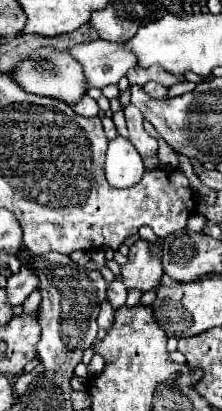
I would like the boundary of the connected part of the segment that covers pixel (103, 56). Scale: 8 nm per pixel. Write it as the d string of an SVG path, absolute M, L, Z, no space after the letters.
M106 40L76 44L72 48L66 48L66 52L84 68L88 88L118 84L118 80L132 68L130 62L134 62L134 58L130 58L122 46Z

